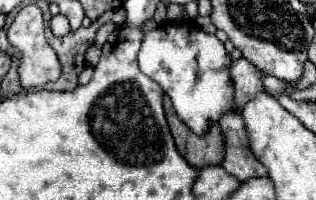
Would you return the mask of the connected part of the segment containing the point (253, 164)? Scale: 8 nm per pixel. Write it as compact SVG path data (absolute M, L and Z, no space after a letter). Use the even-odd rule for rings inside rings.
M238 112L224 114L220 120L220 128L226 138L226 158L222 162L222 168L238 180L268 176L266 166L262 166L262 162L252 156L242 116Z

